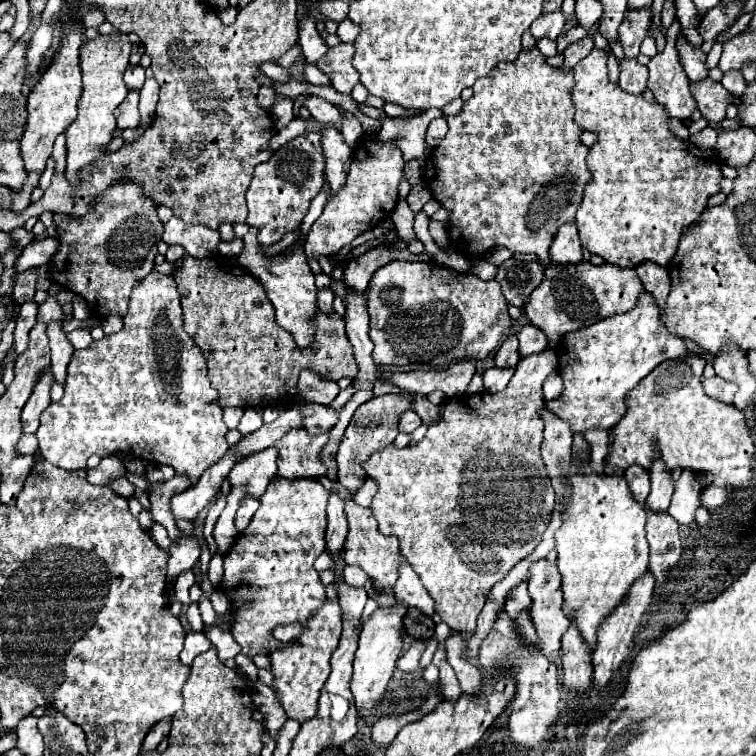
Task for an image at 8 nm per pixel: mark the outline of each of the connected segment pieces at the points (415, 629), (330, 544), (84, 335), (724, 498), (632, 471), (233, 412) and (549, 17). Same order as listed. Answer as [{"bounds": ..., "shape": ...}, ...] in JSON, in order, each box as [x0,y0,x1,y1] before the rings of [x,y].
[{"bounds":[404,608,434,640],"shape":[[[408,608],[404,616],[404,630],[416,640],[428,640],[434,634],[434,622],[418,608]]]},{"bounds":[326,492,348,560],"shape":[[[330,492],[328,498],[328,530],[326,530],[326,548],[334,554],[334,560],[338,552],[344,546],[348,526],[346,526],[346,514],[344,514],[344,500],[338,496],[338,492]]]},{"bounds":[68,328,92,348],"shape":[[[76,328],[76,330],[68,332],[68,340],[72,342],[74,348],[88,348],[92,344],[92,336],[84,328]]]},{"bounds":[700,484,728,512],"shape":[[[710,484],[704,488],[704,494],[700,496],[700,502],[702,506],[708,510],[708,512],[716,512],[720,506],[724,506],[728,502],[728,490],[722,488],[722,486],[716,486],[716,484]]]},{"bounds":[624,466,650,504],"shape":[[[630,466],[630,468],[624,470],[624,478],[626,478],[626,482],[630,486],[630,492],[636,498],[636,502],[644,504],[646,496],[648,496],[648,490],[650,490],[648,470],[644,470],[642,466]]]},{"bounds":[224,408,244,428],"shape":[[[224,408],[224,424],[228,428],[236,428],[242,412],[244,412],[244,408]]]},{"bounds":[530,12,564,40],"shape":[[[562,12],[556,14],[544,14],[540,18],[536,18],[536,22],[532,22],[530,32],[534,36],[534,40],[542,40],[542,38],[550,38],[556,40],[560,36],[564,28],[564,16]]]}]

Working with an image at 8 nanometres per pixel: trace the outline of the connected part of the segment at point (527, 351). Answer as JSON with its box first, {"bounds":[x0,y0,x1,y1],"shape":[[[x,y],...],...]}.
{"bounds":[518,326,548,358],"shape":[[[524,326],[520,332],[518,332],[518,340],[520,340],[520,346],[518,346],[518,354],[524,358],[524,356],[530,356],[530,354],[540,354],[548,348],[548,340],[544,336],[542,330],[538,330],[536,326]]]}

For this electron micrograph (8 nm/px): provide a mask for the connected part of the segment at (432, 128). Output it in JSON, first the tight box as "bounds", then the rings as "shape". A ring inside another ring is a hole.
{"bounds":[426,118,448,148],"shape":[[[436,118],[436,120],[432,120],[430,126],[428,126],[428,130],[426,130],[426,142],[428,142],[432,148],[436,148],[436,146],[442,142],[442,138],[446,136],[446,130],[448,130],[446,118]]]}

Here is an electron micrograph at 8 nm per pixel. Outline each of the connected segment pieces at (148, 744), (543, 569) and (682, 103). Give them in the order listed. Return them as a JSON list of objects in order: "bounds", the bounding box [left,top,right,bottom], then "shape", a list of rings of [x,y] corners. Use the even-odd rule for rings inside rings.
[{"bounds":[140,718,170,754],"shape":[[[164,718],[164,720],[160,720],[156,726],[152,726],[152,730],[146,734],[146,738],[144,738],[144,742],[142,742],[142,750],[140,750],[140,752],[144,754],[144,752],[156,750],[156,746],[166,738],[168,730],[170,730],[170,718]]]},{"bounds":[528,560,570,662],"shape":[[[546,560],[536,562],[534,566],[530,566],[530,580],[528,580],[528,592],[532,598],[532,624],[536,628],[538,634],[538,650],[550,660],[550,662],[558,662],[560,658],[560,638],[562,634],[568,630],[570,622],[564,618],[562,612],[562,590],[560,590],[560,572],[556,566],[548,566]]]},{"bounds":[648,20,696,120],"shape":[[[674,20],[674,24],[668,28],[666,34],[666,48],[662,54],[656,54],[648,62],[650,80],[648,88],[652,90],[656,102],[660,102],[672,118],[678,120],[690,120],[692,112],[696,110],[696,100],[690,94],[690,80],[684,74],[684,68],[678,62],[678,50],[676,50],[676,38],[680,34],[680,24]]]}]

